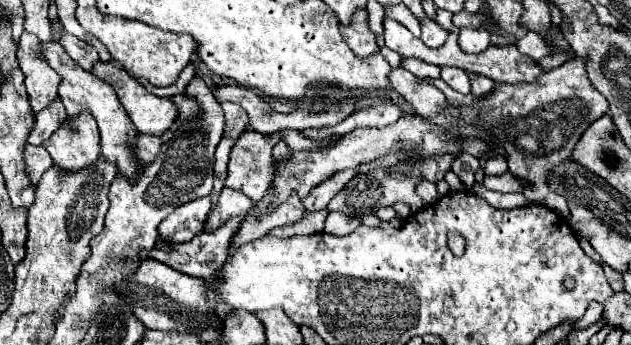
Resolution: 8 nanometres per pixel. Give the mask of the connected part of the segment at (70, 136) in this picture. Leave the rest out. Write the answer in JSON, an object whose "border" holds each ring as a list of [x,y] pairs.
{"border":[[[82,110],[44,140],[44,148],[54,164],[64,170],[78,170],[92,164],[100,156],[100,136],[90,110]]]}

